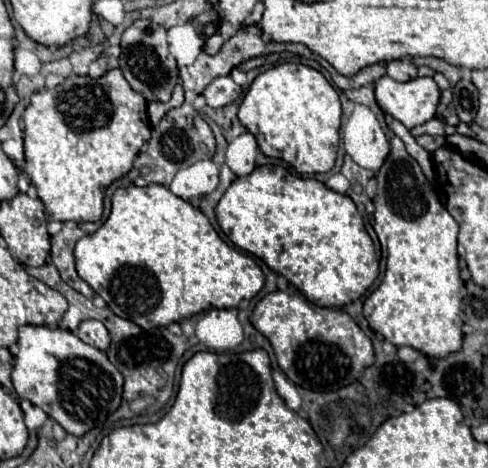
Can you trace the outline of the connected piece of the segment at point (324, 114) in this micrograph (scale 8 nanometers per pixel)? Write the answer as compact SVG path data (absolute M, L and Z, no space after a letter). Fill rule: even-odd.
M282 64L256 76L238 110L238 120L256 136L260 150L288 162L298 174L320 174L334 166L340 118L338 92L318 70L304 64Z

